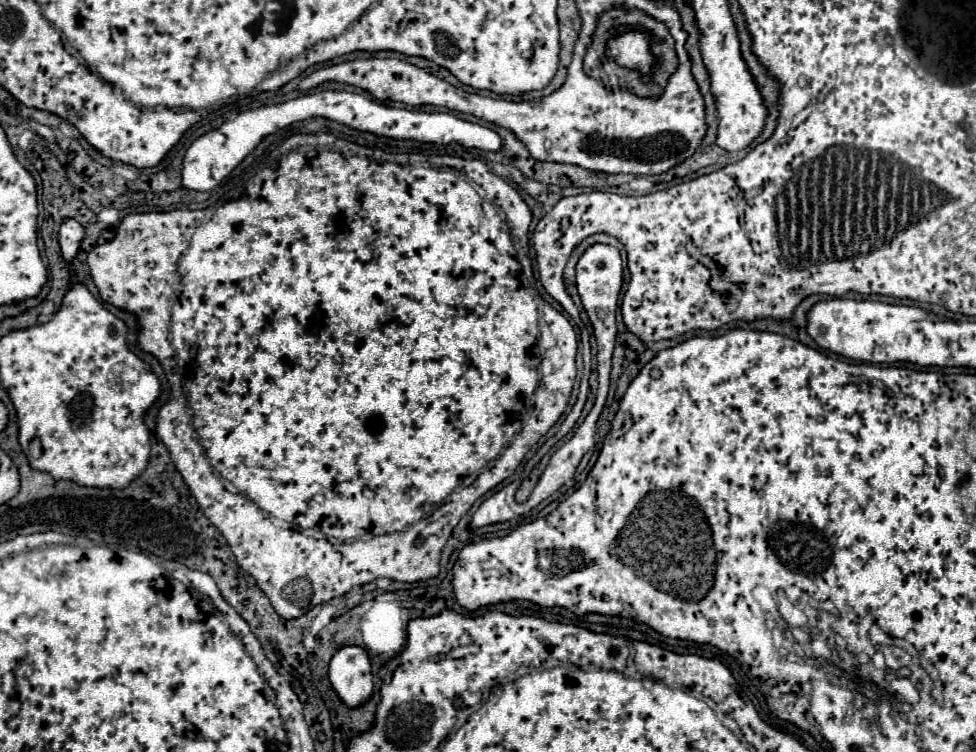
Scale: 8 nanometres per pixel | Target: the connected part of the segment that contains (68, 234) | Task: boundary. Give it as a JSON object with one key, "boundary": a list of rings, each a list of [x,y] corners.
{"boundary":[[[65,220],[59,232],[59,244],[61,244],[61,254],[65,260],[75,258],[75,254],[79,252],[79,242],[83,240],[85,228],[77,222],[77,220]]]}

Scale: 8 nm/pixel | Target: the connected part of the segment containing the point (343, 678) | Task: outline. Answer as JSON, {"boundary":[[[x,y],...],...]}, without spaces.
{"boundary":[[[343,646],[329,664],[328,677],[339,698],[355,708],[373,692],[371,662],[361,646]]]}

